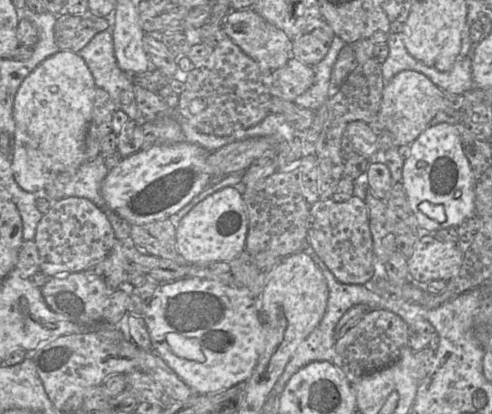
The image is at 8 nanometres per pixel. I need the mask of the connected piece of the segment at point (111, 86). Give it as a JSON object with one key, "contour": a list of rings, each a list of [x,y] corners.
{"contour":[[[105,30],[97,33],[90,42],[80,50],[79,55],[88,66],[96,87],[109,93],[116,110],[124,111],[130,120],[140,122],[132,77],[138,73],[122,71],[114,55],[112,32]]]}

